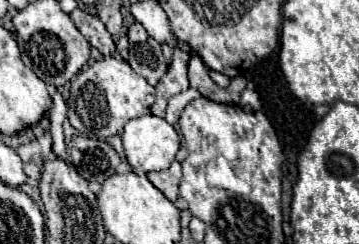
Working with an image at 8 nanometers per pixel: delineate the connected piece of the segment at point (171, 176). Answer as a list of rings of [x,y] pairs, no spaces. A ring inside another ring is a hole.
[[[173,161],[169,169],[159,171],[159,173],[149,173],[147,179],[169,199],[175,201],[179,193],[179,183],[181,183],[181,165],[179,161]]]

